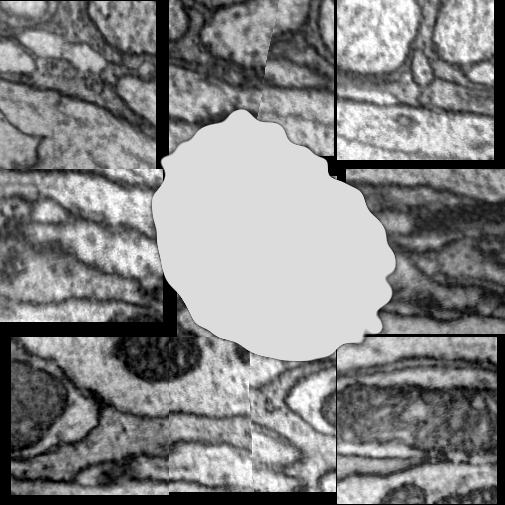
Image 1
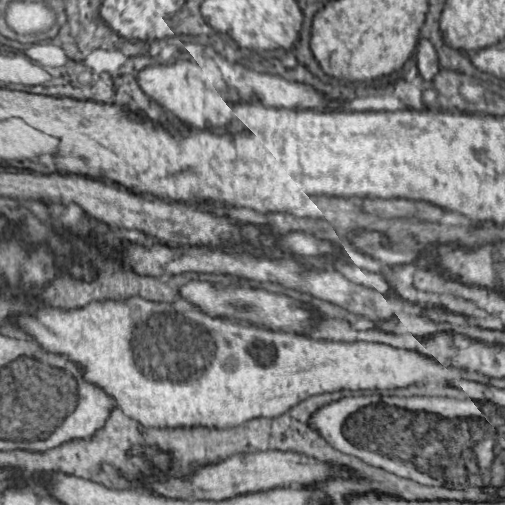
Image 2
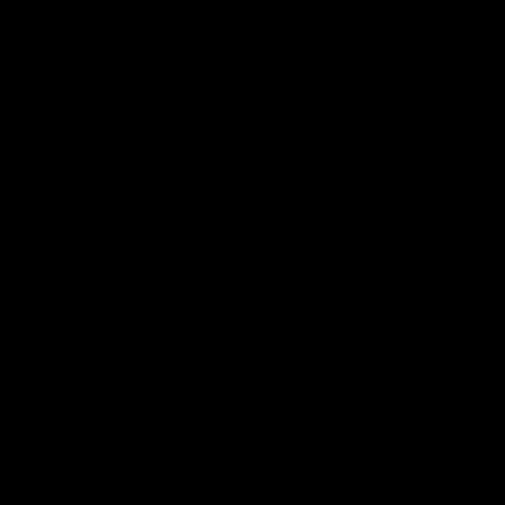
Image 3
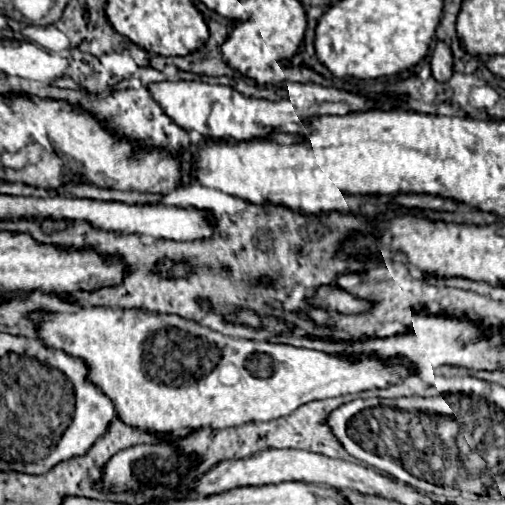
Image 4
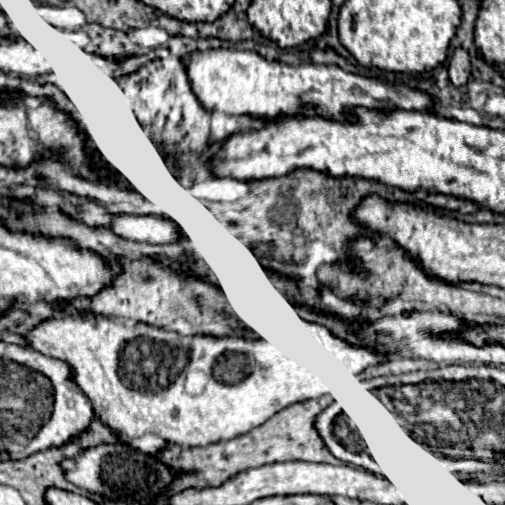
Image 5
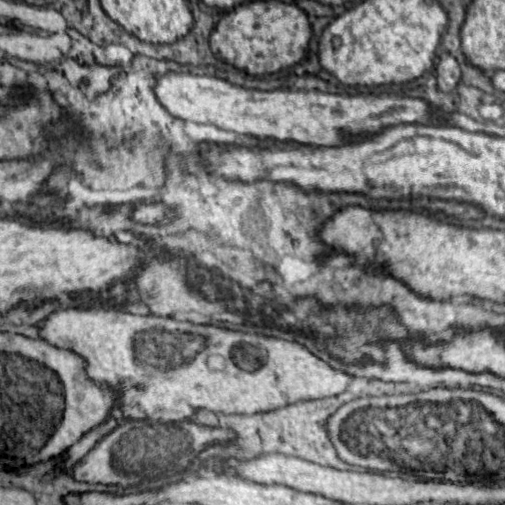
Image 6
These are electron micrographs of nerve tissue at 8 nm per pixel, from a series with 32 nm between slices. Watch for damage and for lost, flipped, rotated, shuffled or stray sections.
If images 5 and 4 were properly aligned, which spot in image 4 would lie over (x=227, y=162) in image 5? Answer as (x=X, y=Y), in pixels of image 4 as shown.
(x=213, y=173)

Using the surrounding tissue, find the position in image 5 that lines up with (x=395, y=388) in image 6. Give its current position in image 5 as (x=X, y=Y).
(x=410, y=367)

